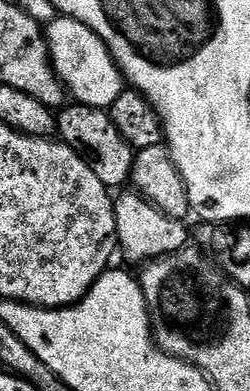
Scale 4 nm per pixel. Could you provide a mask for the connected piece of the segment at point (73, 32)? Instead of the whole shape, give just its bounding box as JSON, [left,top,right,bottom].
[46,16,125,110]

